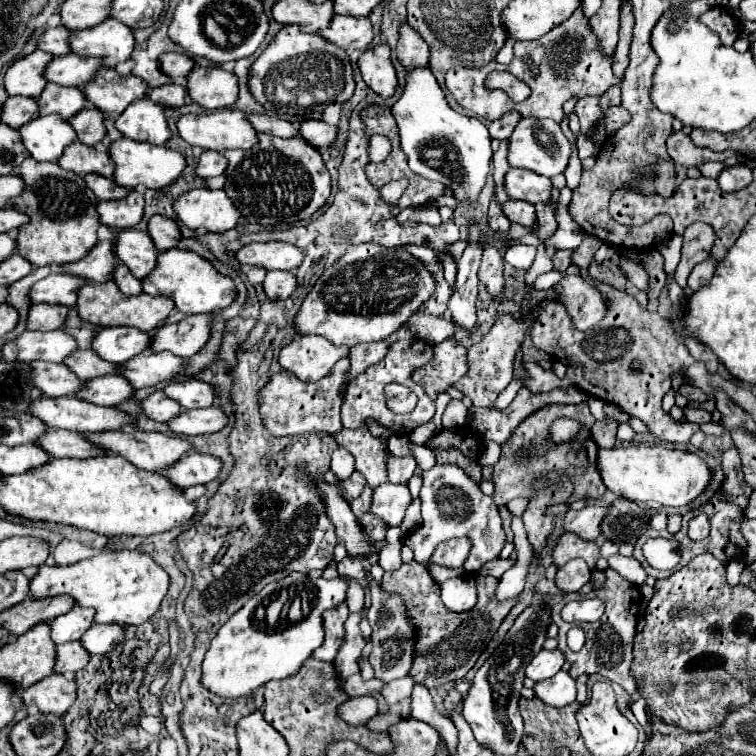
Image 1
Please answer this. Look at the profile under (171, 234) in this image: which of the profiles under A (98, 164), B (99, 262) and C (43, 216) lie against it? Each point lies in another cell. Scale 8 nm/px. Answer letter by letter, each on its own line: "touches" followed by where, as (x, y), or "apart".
A: apart
B: apart
C: apart

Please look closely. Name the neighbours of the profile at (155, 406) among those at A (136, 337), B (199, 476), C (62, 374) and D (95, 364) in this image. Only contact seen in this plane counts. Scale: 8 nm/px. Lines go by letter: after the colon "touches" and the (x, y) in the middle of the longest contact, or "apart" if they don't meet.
A: apart
B: apart
C: apart
D: apart

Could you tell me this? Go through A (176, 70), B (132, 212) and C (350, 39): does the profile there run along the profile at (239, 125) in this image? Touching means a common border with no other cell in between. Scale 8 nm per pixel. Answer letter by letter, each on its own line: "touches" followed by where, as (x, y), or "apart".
A: apart
B: apart
C: apart

